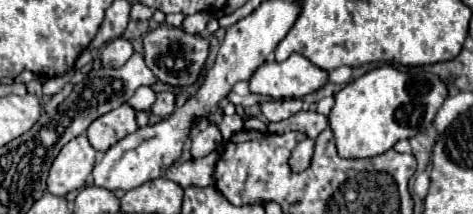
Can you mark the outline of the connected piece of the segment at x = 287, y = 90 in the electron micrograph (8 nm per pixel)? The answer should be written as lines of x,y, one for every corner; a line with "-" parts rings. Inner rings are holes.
293,53
289,59
277,63
263,63
249,79
249,89
251,93
257,95
267,95
273,99
301,99
307,93
313,93
317,89
321,89
327,83
327,71
315,67
309,59
305,59
299,53

